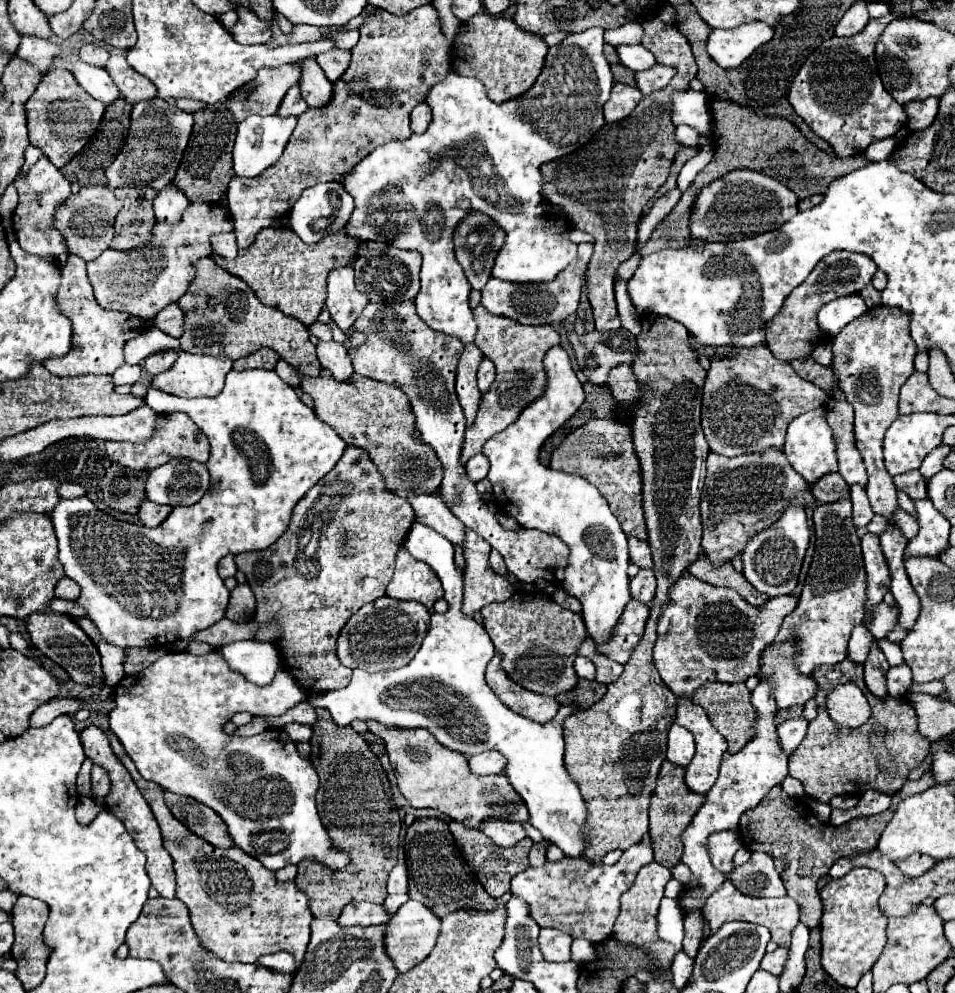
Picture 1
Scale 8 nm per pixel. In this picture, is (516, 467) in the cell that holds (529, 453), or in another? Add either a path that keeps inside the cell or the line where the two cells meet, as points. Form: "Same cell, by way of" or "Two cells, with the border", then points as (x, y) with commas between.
Same cell, by way of (519, 469)

